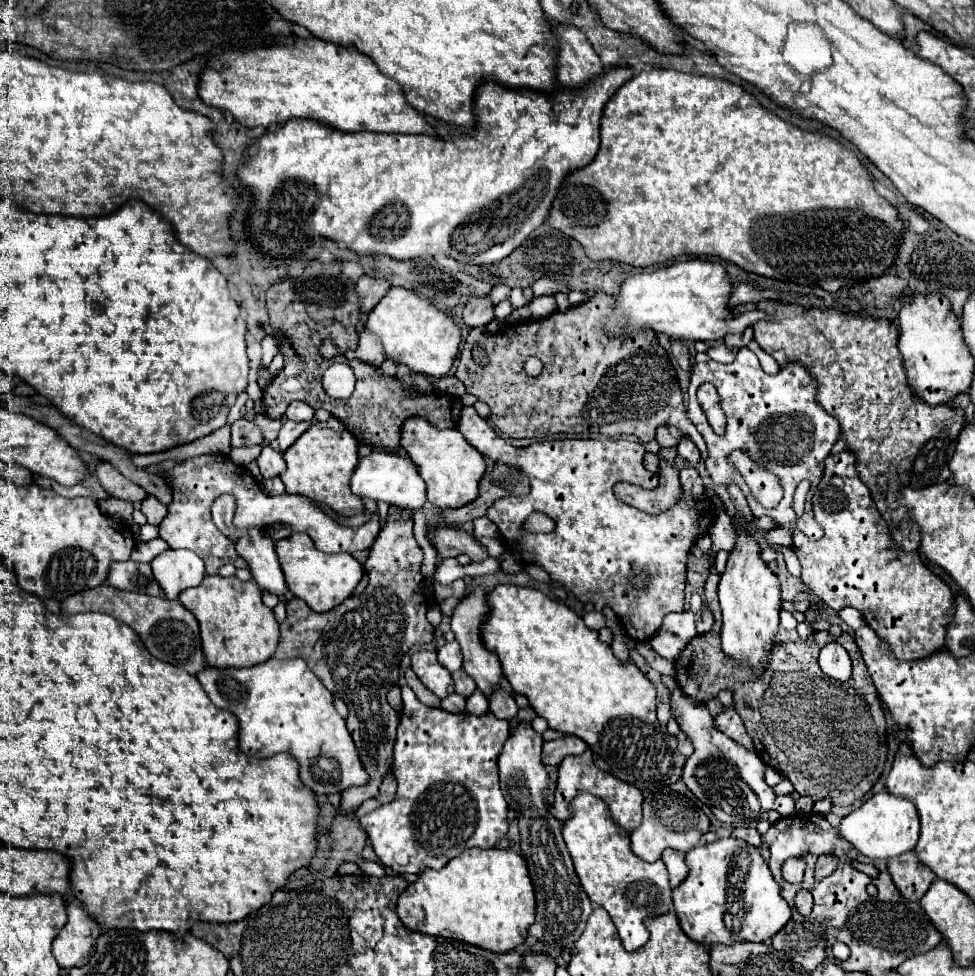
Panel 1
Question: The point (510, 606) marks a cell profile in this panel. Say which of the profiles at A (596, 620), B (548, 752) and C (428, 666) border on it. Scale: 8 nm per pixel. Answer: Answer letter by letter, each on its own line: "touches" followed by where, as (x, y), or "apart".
A: touches (587, 625)
B: touches (580, 738)
C: apart

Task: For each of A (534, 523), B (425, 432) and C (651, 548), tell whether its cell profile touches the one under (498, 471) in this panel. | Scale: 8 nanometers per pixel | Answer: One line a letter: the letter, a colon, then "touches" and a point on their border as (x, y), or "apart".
A: apart
B: touches (470, 501)
C: touches (512, 495)

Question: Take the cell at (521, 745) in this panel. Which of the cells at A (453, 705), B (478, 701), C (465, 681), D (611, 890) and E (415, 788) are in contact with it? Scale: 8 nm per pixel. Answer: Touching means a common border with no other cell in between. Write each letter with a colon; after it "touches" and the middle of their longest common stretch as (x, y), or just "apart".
A: apart
B: apart
C: apart
D: touches (574, 868)
E: touches (498, 773)

